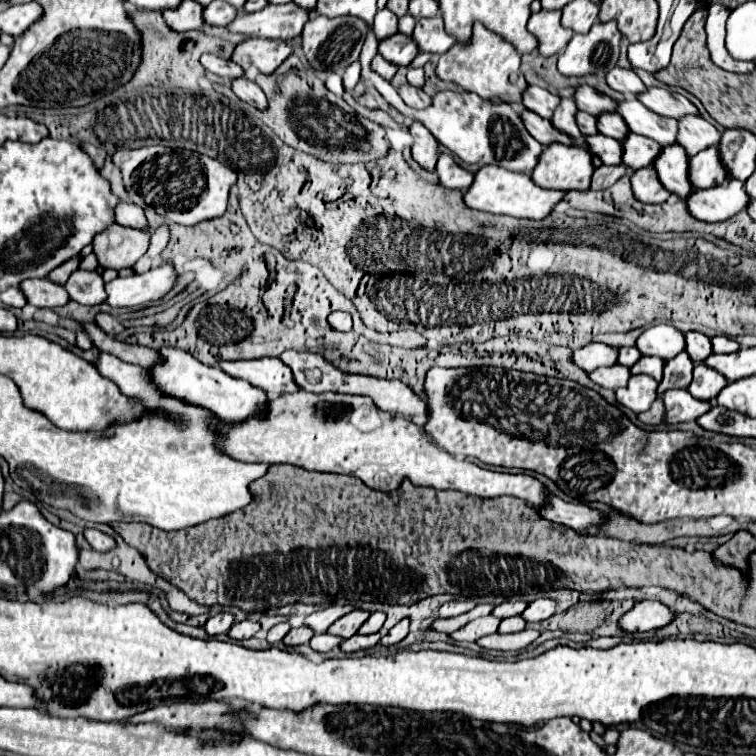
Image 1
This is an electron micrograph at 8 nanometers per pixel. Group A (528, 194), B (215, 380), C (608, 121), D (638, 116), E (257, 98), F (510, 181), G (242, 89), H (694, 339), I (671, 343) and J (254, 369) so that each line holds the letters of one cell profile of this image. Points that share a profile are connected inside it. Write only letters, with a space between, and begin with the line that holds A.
A F
B
C
D
E G
H
I
J

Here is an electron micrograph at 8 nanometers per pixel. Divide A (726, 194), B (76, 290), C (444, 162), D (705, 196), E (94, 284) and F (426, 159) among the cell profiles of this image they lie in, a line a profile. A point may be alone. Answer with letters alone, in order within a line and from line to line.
A D
B E
C
F

